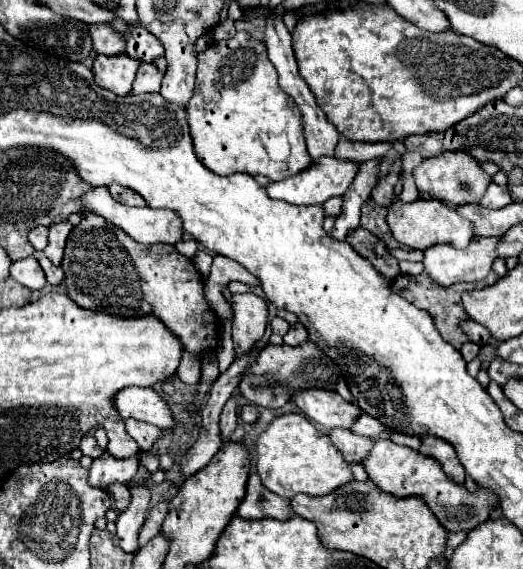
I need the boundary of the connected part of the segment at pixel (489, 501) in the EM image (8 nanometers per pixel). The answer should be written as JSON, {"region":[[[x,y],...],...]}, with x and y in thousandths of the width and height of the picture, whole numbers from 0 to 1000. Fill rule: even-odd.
{"region":[[[721,772],[706,803],[694,810],[694,817],[698,817],[709,845],[717,852],[725,852],[732,863],[740,863],[755,873],[786,873],[786,870],[805,873],[816,884],[816,891],[824,895],[824,902],[836,909],[836,916],[859,937],[908,930],[916,919],[935,912],[939,898],[954,884],[950,870],[939,866],[935,859],[912,856],[912,863],[901,866],[901,863],[893,863],[889,852],[878,852],[866,842],[859,842],[832,807],[805,800],[782,786],[755,782],[744,772]]]}

